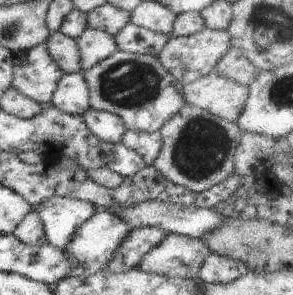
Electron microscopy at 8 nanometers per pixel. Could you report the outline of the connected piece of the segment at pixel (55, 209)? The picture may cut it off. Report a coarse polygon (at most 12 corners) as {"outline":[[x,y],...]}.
{"outline":[[62,196],[33,209],[47,242],[68,246],[78,228],[99,210]]}

